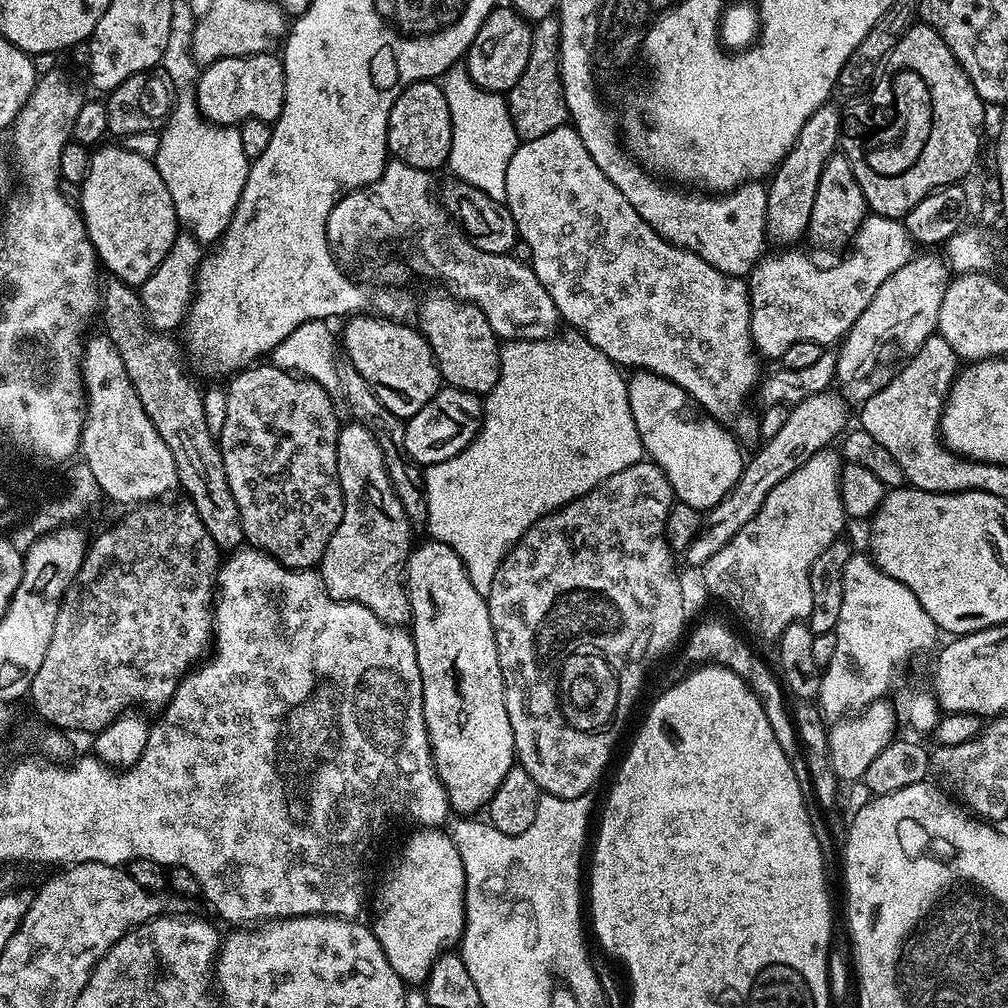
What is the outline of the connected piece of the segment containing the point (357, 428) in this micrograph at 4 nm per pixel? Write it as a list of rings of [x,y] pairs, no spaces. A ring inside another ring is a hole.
[[[345,423],[338,434],[338,478],[344,495],[342,522],[338,522],[338,530],[334,530],[322,554],[318,571],[328,595],[336,600],[353,600],[355,604],[366,606],[374,614],[378,614],[382,622],[404,626],[412,618],[408,605],[408,589],[404,583],[404,565],[408,563],[408,554],[414,544],[413,525],[398,500],[398,494],[392,488],[388,470],[384,465],[380,440],[375,434],[365,424]]]

